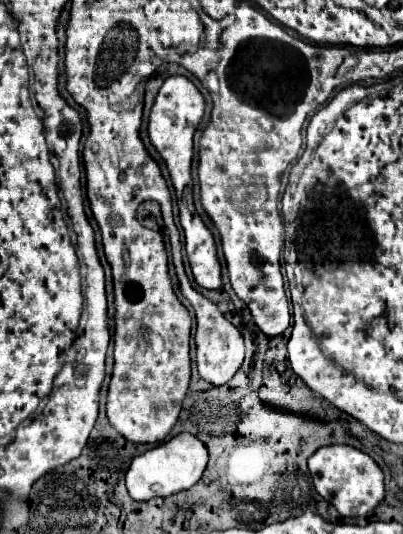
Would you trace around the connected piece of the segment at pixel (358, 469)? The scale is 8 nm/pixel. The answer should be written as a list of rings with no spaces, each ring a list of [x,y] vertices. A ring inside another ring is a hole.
[[[324,446],[308,458],[316,492],[328,500],[342,516],[368,516],[384,500],[384,474],[378,464],[352,446]]]

